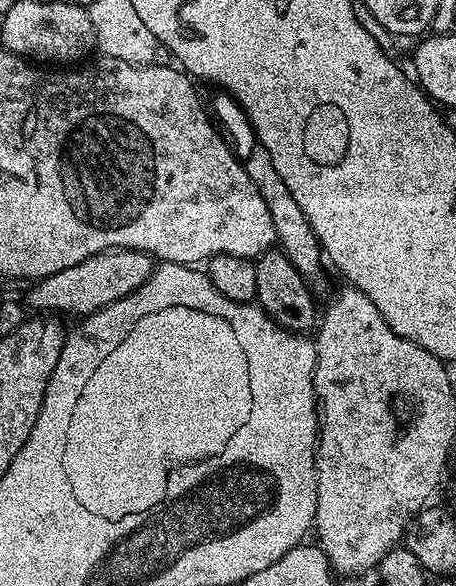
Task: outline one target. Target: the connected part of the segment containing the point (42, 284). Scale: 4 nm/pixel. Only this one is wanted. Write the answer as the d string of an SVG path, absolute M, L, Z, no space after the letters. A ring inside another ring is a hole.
M110 248L92 258L84 258L84 262L76 262L76 266L68 266L68 270L60 270L60 274L52 274L31 283L30 293L24 300L38 314L67 312L70 316L78 316L74 318L85 318L144 286L155 267L154 257L147 252L138 252L135 248Z

